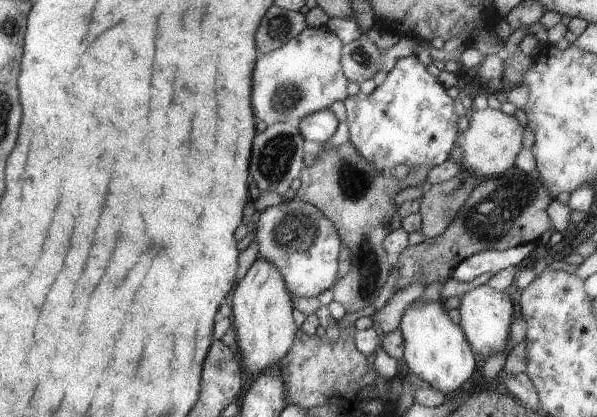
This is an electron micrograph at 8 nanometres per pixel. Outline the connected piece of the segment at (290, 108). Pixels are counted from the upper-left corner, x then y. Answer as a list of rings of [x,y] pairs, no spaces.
[[[307,27],[285,47],[258,56],[258,68],[254,68],[254,112],[258,112],[258,120],[264,120],[266,124],[302,120],[314,112],[331,110],[334,102],[346,101],[348,80],[340,66],[342,46],[344,46],[342,40],[327,27]]]

